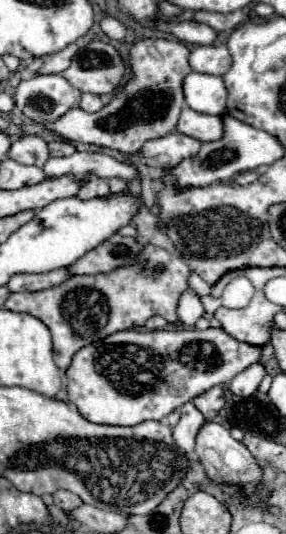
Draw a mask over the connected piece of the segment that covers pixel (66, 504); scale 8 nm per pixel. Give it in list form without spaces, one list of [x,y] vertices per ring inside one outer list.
[[[59,489],[55,495],[53,495],[53,503],[59,507],[59,509],[63,509],[63,511],[73,511],[73,509],[77,509],[77,505],[83,505],[81,503],[81,497],[77,497],[75,493],[71,493],[71,491],[65,491],[65,489]]]

